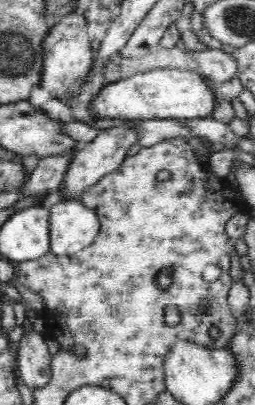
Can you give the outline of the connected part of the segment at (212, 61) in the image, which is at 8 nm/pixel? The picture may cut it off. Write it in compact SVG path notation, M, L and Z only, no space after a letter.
M207 48L202 51L187 50L187 57L195 60L197 69L216 83L225 83L237 73L237 62L232 54L221 49Z

